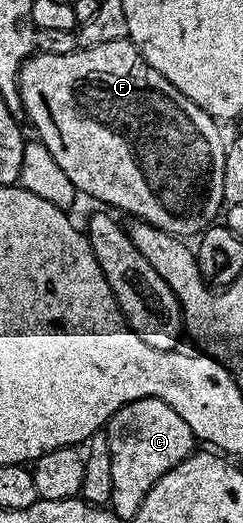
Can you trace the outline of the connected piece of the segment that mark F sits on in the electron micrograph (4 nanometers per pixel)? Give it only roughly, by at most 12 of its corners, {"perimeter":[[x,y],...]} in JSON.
{"perimeter":[[127,38],[19,70],[80,195],[184,240],[225,137]]}

